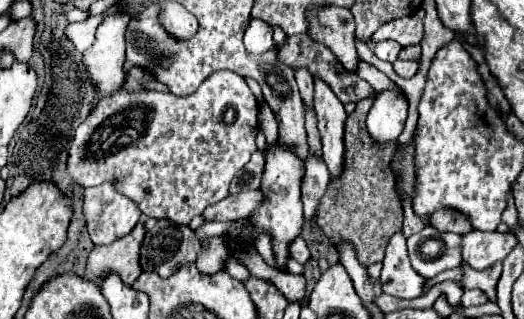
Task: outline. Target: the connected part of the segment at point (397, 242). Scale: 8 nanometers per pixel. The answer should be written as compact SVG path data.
M402 232L394 234L388 242L386 256L382 260L380 284L384 294L390 294L402 300L412 300L424 294L426 278L420 276L410 266L408 252L406 252L406 238L402 236Z

